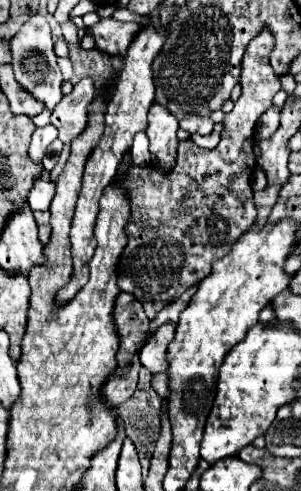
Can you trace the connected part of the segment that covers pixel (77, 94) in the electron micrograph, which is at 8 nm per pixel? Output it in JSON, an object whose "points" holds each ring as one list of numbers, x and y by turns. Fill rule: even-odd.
{"points":[[85,78,79,80,79,84,73,88,69,96,63,96,63,100,57,104,55,112,51,114,51,124,59,130,59,140,65,144,71,144,75,136,79,136,87,126,87,112,89,104,95,98,95,86,93,80]]}

